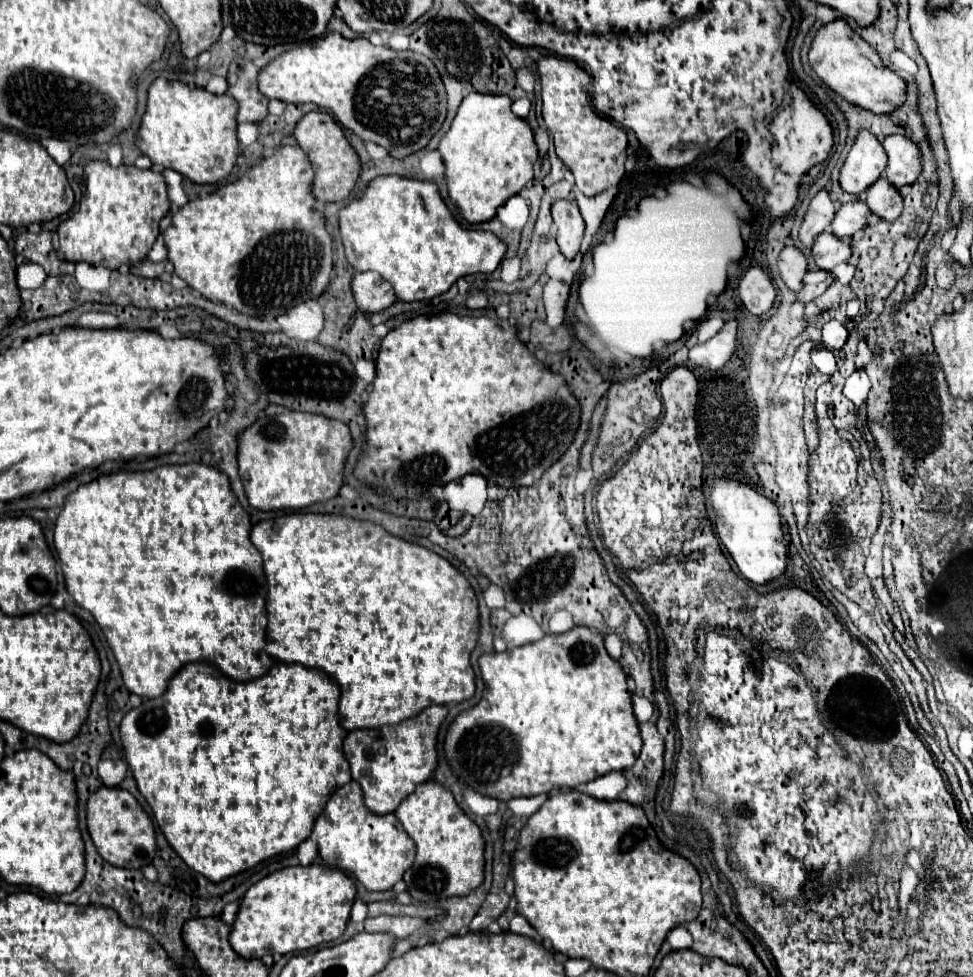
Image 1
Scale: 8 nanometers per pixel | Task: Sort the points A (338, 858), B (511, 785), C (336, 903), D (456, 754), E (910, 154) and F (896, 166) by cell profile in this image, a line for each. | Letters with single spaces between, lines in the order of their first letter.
A
B D
C
E F

